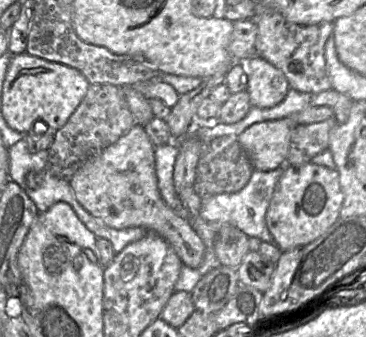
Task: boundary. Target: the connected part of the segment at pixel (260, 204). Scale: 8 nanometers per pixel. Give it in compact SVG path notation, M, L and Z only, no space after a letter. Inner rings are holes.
M284 166L271 171L254 170L247 185L236 193L221 193L201 199L199 216L191 220L191 226L205 245L204 258L198 268L182 265L174 290L192 293L199 280L209 271L221 265L214 250L214 238L224 224L233 225L248 237L257 237L261 241L274 243L274 238L266 224L266 212L275 187L284 171Z

